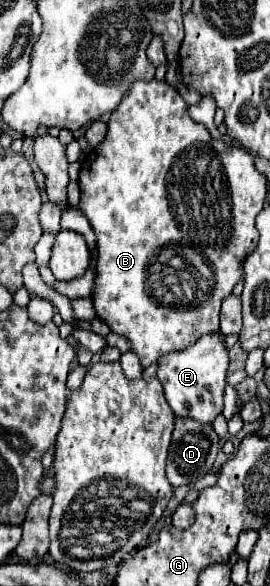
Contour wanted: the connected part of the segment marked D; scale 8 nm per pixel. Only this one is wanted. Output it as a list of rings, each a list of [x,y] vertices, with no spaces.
[[[175,418],[175,432],[169,446],[169,458],[167,458],[167,478],[171,486],[183,486],[193,484],[201,476],[209,474],[217,456],[219,436],[213,430],[213,424],[203,424],[193,418]]]

